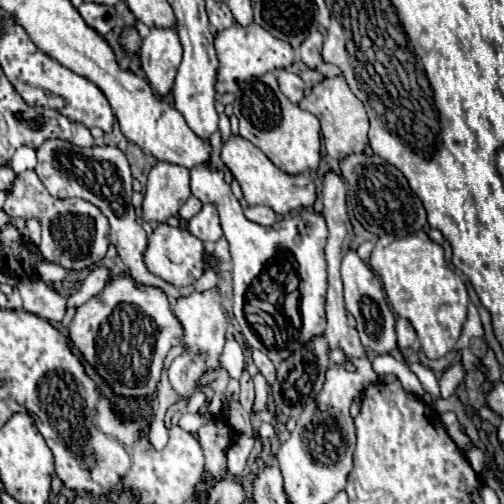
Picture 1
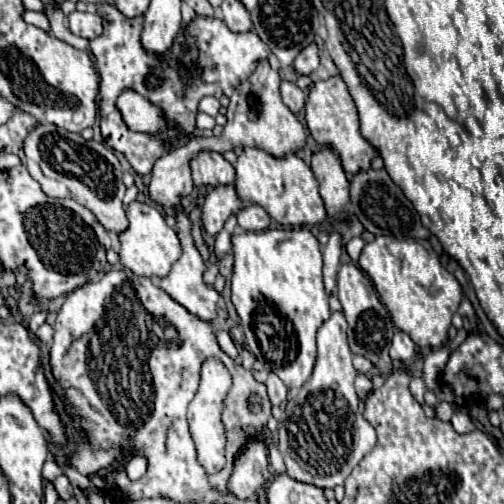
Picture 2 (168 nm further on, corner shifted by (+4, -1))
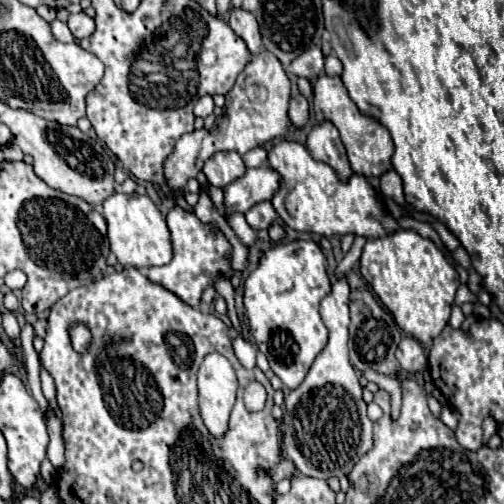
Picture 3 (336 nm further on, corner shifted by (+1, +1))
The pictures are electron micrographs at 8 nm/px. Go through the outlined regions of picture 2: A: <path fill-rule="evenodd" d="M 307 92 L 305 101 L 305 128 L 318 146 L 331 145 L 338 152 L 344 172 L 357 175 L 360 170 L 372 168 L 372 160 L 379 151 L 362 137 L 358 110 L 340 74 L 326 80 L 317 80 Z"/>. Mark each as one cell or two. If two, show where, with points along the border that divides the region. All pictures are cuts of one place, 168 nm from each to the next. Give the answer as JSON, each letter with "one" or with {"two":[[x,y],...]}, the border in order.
{"A":"one"}

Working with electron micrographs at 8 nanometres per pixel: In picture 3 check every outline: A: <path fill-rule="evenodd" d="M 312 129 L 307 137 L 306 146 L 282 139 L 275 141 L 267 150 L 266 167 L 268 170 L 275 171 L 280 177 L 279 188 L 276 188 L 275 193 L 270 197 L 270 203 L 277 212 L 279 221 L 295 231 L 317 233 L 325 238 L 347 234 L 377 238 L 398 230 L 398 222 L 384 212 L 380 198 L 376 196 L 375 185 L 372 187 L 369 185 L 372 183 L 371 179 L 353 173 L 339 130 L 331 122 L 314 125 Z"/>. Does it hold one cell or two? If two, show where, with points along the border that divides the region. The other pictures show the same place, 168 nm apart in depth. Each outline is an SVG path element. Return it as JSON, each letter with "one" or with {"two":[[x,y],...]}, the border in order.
{"A":{"two":[[306,146],[308,152],[317,160],[328,164],[342,182],[345,182],[354,174]]}}

